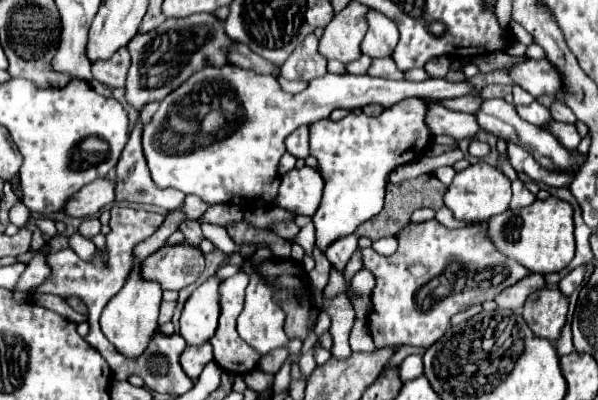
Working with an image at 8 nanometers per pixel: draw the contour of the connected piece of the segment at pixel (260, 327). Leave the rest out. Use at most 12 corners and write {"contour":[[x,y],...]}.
{"contour":[[250,276],[238,334],[260,354],[302,340],[284,332],[284,310],[274,288]]}

